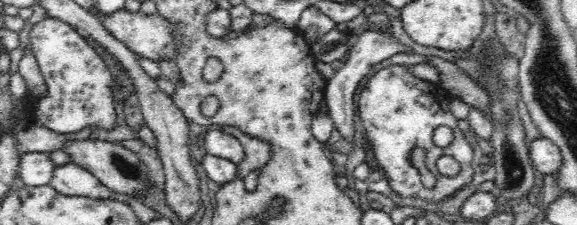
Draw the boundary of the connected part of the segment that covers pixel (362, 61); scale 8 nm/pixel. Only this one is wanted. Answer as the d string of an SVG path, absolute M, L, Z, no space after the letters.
M367 31L358 37L358 41L348 52L348 58L343 67L334 73L331 78L327 79L325 103L328 107L327 111L333 118L333 123L336 125L336 129L341 133L341 137L346 140L346 143L350 143L352 146L354 143L354 115L356 115L354 93L358 89L358 83L360 83L363 77L368 75L368 72L376 63L392 57L395 53L405 51L404 46L390 36L390 32L384 34L383 32Z

